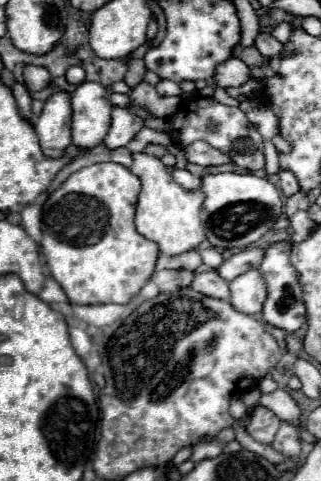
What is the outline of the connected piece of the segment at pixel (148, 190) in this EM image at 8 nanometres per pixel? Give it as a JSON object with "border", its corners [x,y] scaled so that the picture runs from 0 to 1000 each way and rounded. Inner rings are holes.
{"border":[[[452,316],[414,320],[408,358],[439,370],[439,403],[427,420],[421,470],[427,482],[445,486],[458,499],[477,499],[495,511],[495,524],[514,532],[551,532],[589,520],[614,520],[620,507],[639,499],[639,482],[626,470],[626,424],[639,416],[626,395],[570,395],[558,383],[539,378],[533,358],[508,337],[483,324]]]}

